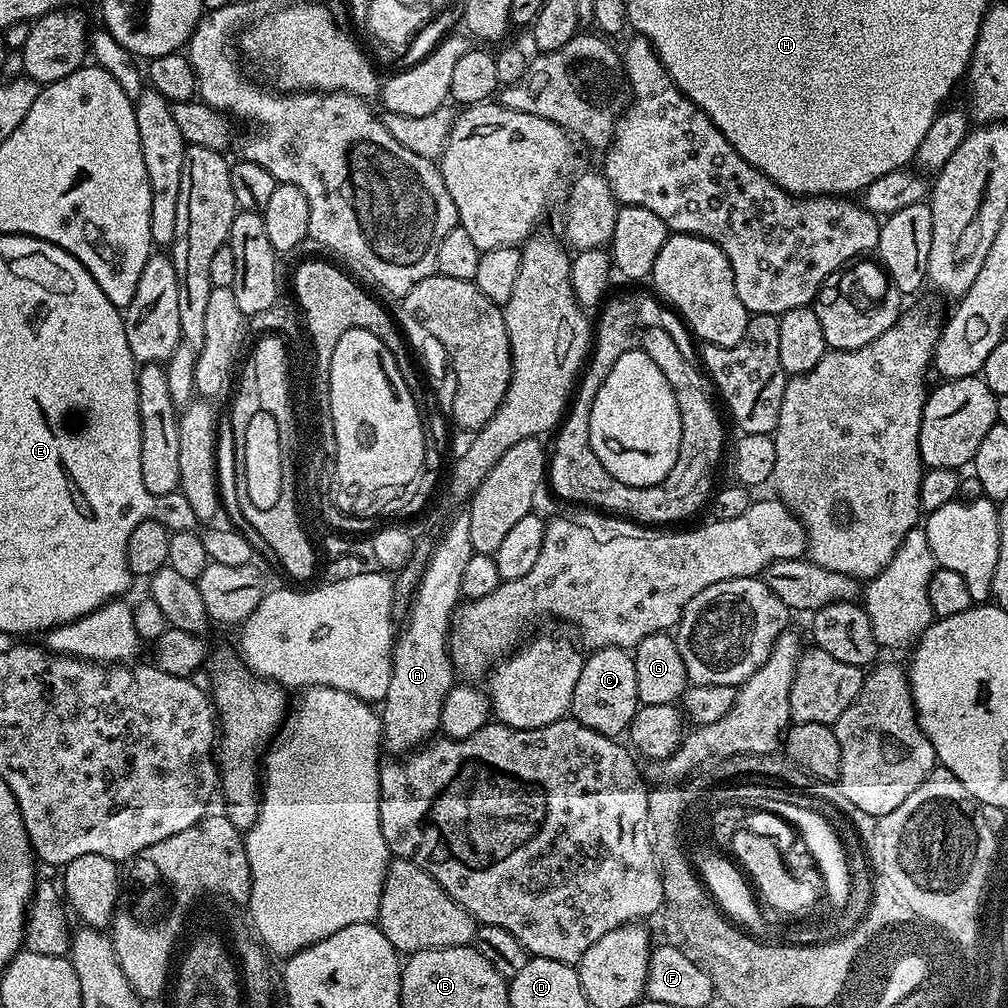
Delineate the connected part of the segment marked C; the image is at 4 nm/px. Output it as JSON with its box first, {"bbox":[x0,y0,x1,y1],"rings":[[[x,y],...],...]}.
{"bbox":[570,648,641,738],"rings":[[[598,648],[587,653],[582,674],[578,674],[578,686],[574,686],[574,698],[570,709],[571,719],[582,722],[598,734],[620,738],[627,733],[636,709],[641,707],[638,698],[638,682],[634,678],[632,652],[627,648]]]}

